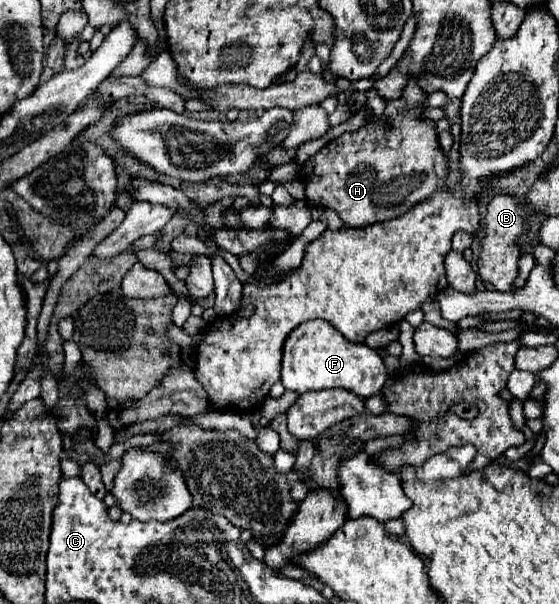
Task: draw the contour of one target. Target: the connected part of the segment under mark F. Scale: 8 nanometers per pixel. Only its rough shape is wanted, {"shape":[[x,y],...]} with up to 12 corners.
{"shape":[[309,320],[283,346],[281,382],[299,394],[379,394],[377,350]]}

